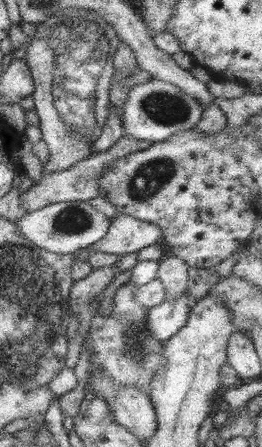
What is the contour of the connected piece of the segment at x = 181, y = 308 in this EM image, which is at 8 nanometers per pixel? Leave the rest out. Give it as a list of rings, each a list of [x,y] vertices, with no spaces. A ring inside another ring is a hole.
[[[187,292],[171,303],[164,301],[148,310],[148,332],[158,342],[165,342],[187,324],[189,312]]]

